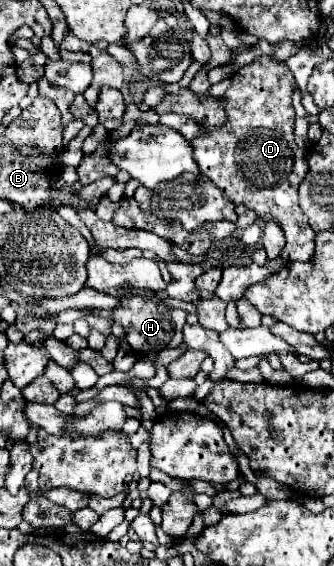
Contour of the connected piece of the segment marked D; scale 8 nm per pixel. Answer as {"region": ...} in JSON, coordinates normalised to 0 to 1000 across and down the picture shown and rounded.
{"region":[[[808,99],[766,102],[754,113],[695,131],[695,152],[665,170],[683,201],[677,219],[647,230],[605,226],[617,240],[587,240],[569,251],[569,258],[581,261],[575,276],[599,293],[599,304],[629,318],[641,318],[641,325],[659,329],[707,364],[731,360],[754,367],[784,389],[814,382],[814,389],[838,389],[838,396],[850,396],[850,413],[856,413],[856,435],[844,442],[850,459],[928,459],[940,438],[940,410],[922,399],[916,378],[904,378],[892,364],[892,329],[922,304],[922,290],[910,290],[916,265],[910,261],[880,265],[874,223],[886,208],[874,191],[874,159],[880,159],[880,141],[856,110]]]}

